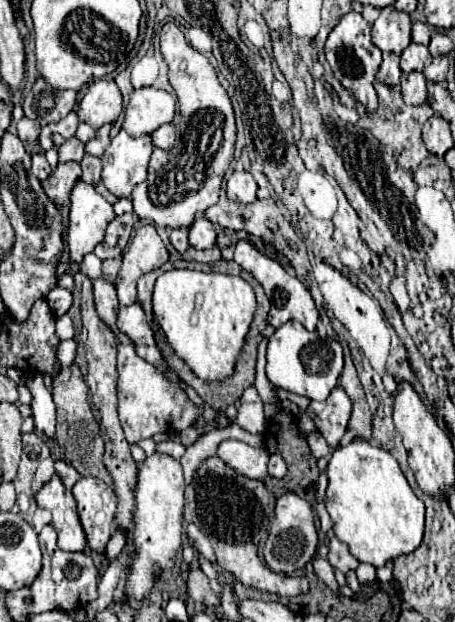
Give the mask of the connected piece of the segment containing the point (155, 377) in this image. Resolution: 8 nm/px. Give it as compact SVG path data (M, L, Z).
M119 345L119 381L117 381L117 393L119 393L119 419L125 431L125 437L129 443L137 443L141 439L153 437L155 433L179 433L203 413L203 407L197 407L183 389L179 389L175 383L167 381L151 363L141 359L131 345Z

